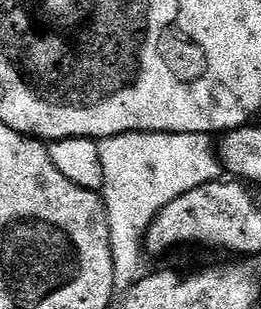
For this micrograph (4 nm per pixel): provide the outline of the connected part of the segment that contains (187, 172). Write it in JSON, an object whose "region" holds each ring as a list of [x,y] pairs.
{"region":[[[128,132],[107,137],[98,143],[97,149],[99,162],[103,162],[99,195],[105,201],[105,220],[109,224],[113,283],[118,289],[124,290],[138,284],[146,271],[143,245],[145,231],[151,226],[151,222],[175,198],[222,179],[221,157],[215,147],[214,137],[207,132]]]}

